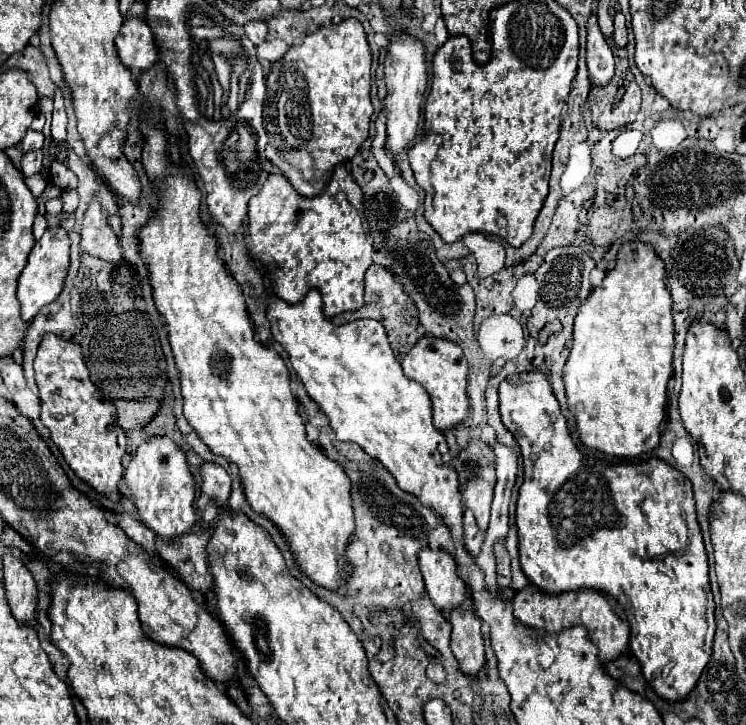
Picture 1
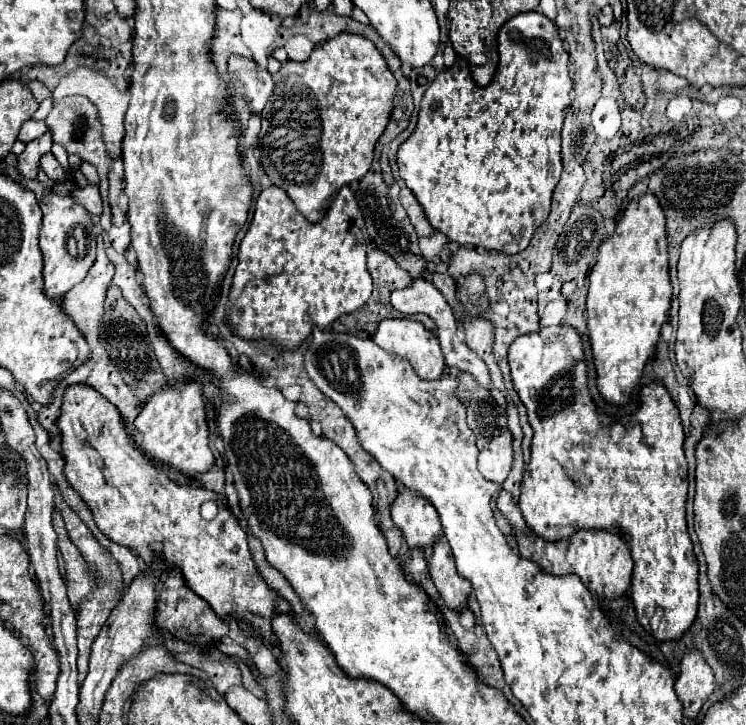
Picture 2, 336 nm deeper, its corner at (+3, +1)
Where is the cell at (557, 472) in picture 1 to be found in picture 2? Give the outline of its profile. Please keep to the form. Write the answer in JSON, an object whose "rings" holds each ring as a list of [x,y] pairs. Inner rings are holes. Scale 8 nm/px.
{"rings":[[[547,326],[541,328],[539,332],[533,334],[523,334],[519,338],[513,340],[513,344],[509,346],[509,366],[511,366],[511,378],[515,384],[515,390],[519,392],[521,402],[527,408],[529,414],[529,422],[533,426],[533,442],[531,442],[531,462],[523,474],[523,484],[521,484],[521,498],[519,498],[519,506],[523,512],[523,518],[527,522],[527,526],[537,532],[539,536],[547,538],[547,540],[563,540],[575,534],[575,530],[579,528],[605,528],[605,526],[617,526],[615,530],[619,530],[631,544],[631,554],[633,554],[633,580],[631,580],[631,598],[633,604],[637,606],[637,618],[641,622],[641,626],[645,630],[649,630],[658,641],[673,641],[679,638],[683,632],[689,630],[691,620],[695,620],[695,608],[697,608],[697,600],[699,600],[699,588],[697,588],[697,560],[693,554],[693,546],[689,540],[689,532],[687,532],[687,520],[685,520],[685,500],[687,500],[687,460],[683,454],[683,426],[681,426],[681,418],[679,418],[679,410],[675,406],[675,402],[671,400],[671,394],[667,392],[667,388],[661,382],[649,382],[641,388],[639,392],[639,408],[631,414],[625,416],[625,420],[621,418],[621,422],[611,422],[609,426],[603,422],[603,414],[597,410],[597,406],[591,400],[589,388],[587,388],[587,362],[585,362],[585,352],[583,352],[583,342],[581,336],[575,328],[571,326]],[[655,608],[663,608],[664,614],[659,628],[653,631],[650,626],[651,616],[655,612]]]}

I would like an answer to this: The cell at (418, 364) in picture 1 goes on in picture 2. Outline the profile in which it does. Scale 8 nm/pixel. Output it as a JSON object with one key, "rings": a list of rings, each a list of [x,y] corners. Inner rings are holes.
{"rings":[[[385,318],[377,326],[377,332],[373,334],[373,342],[377,346],[385,348],[385,350],[391,350],[391,352],[407,358],[413,364],[415,372],[423,380],[437,380],[445,370],[445,360],[443,360],[437,336],[433,332],[425,330],[425,326],[419,320],[413,320],[413,318]]]}

